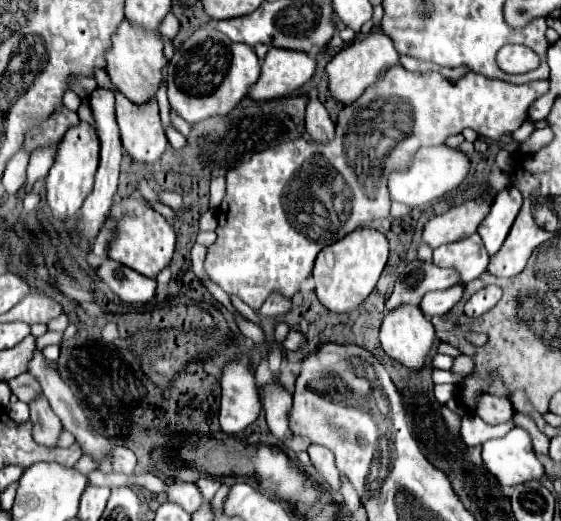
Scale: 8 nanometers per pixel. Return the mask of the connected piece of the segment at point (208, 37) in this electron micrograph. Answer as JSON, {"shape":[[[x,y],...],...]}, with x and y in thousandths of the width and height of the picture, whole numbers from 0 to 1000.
{"shape":[[[378,50],[353,54],[299,119],[299,192],[307,211],[339,238],[360,234],[378,223],[410,219],[424,196],[442,180],[446,165],[463,146],[463,115],[453,92],[421,84]]]}

